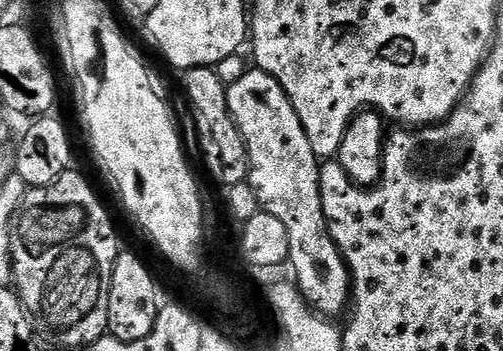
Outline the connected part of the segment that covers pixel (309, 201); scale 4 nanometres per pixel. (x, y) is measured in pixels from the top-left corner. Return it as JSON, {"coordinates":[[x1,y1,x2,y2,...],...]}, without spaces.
{"coordinates":[[258,67,248,68,232,85,227,86,227,102,247,148,249,182,259,200,259,208,262,212,273,215,273,219,281,219,281,223,285,223,285,231,289,231,289,266,295,272,294,284,316,313,335,319,342,309,344,312,348,308,351,301,351,273,343,262,339,248,333,243,327,226,319,186,321,161,305,135,301,119,285,95,281,83,277,83,273,75]]}

